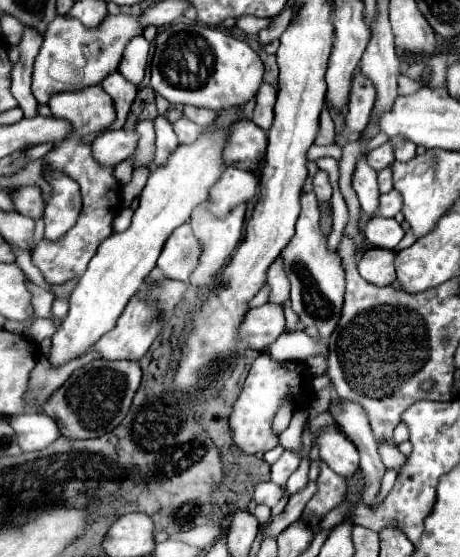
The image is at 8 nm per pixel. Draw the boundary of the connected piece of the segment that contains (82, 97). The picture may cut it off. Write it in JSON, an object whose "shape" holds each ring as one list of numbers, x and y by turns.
{"shape":[[101,85,57,93,51,97,49,107,55,117,63,117,73,125,73,135,77,137,107,131,115,121,113,99]]}

